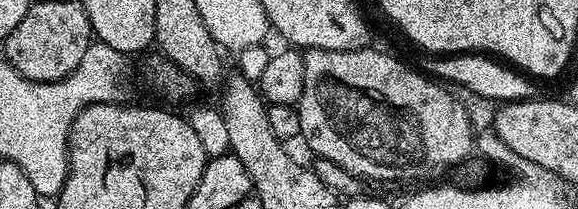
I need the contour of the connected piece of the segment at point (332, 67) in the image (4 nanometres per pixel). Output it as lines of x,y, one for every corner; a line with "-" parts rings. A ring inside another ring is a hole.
369,45
361,47
359,51
335,51
334,49
314,49
307,48
303,52
304,56
304,92
298,104
302,129
300,139
310,150
313,156
334,161
342,169
346,169
352,175
361,180
385,179
392,183
395,179
428,179
431,175
436,175
439,171
444,171
447,167
463,164
469,158
468,155
474,151
474,135
472,139
472,119
468,116
468,111
447,91
447,86
441,85
435,78
429,77
424,71
415,66
407,67
400,59
395,59
392,55
387,55
384,51
375,51
375,46

